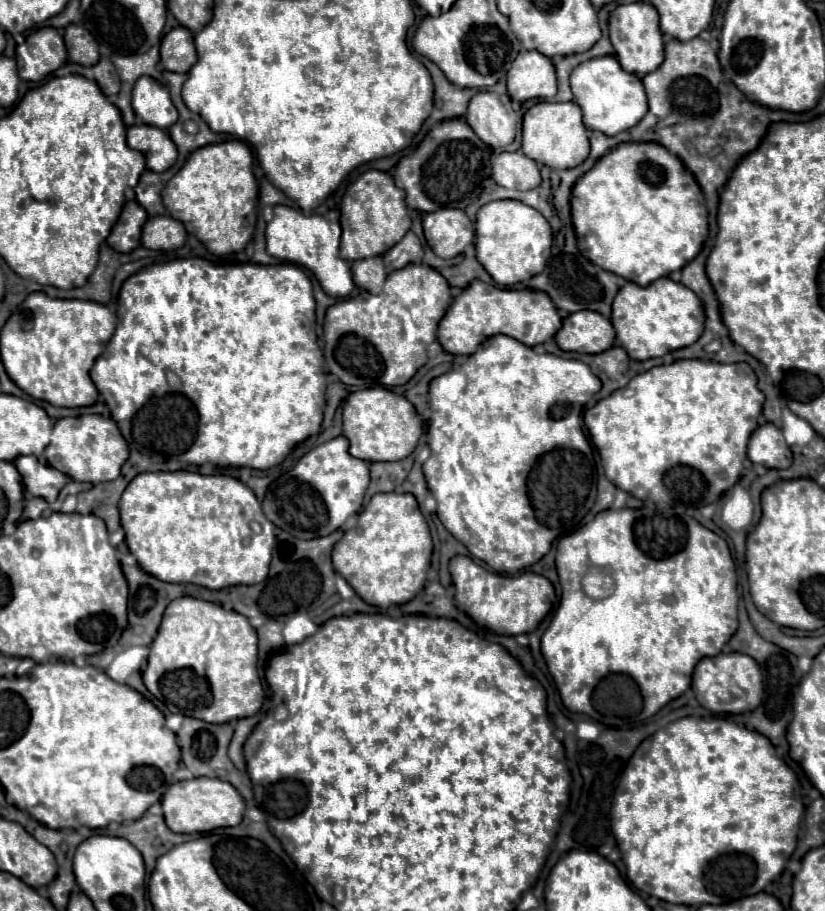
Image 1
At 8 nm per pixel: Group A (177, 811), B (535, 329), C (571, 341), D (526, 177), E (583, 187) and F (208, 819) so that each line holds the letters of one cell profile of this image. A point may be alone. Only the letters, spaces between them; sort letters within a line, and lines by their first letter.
A F
B
C
D
E

